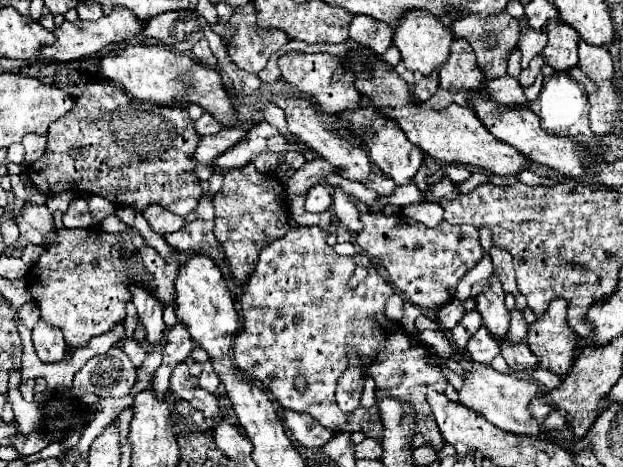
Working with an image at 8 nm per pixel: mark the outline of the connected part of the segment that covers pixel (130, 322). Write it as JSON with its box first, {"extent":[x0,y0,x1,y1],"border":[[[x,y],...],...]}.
{"extent":[126,301,138,339],"border":[[[130,301],[126,303],[126,309],[128,309],[128,313],[126,313],[126,337],[130,339],[134,333],[134,325],[136,325],[138,317],[136,317],[136,307]]]}

